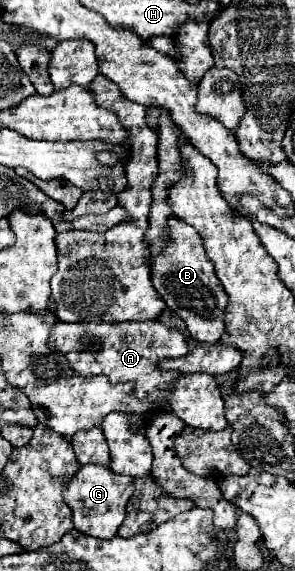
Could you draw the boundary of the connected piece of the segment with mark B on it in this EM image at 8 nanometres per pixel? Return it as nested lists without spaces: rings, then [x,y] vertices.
[[[172,217],[170,237],[172,237],[172,245],[168,245],[152,263],[150,275],[154,281],[154,289],[166,301],[166,305],[184,319],[190,335],[196,341],[214,345],[220,341],[222,333],[226,331],[224,313],[228,305],[228,295],[214,273],[212,261],[206,257],[202,237],[198,235],[198,231],[186,225],[184,221]]]

